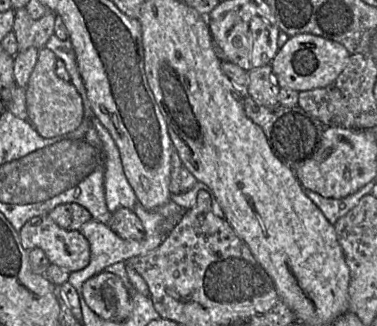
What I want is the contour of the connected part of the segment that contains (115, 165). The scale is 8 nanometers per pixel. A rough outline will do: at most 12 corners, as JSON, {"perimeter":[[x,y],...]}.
{"perimeter":[[98,118],[92,122],[106,153],[106,206],[134,211],[137,199],[119,150]]}

